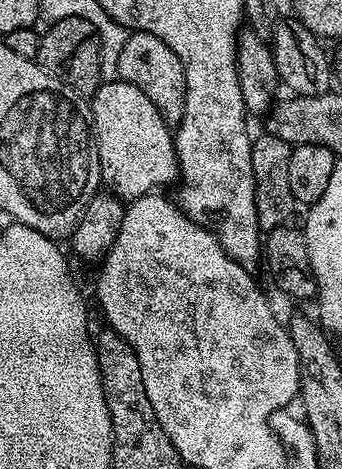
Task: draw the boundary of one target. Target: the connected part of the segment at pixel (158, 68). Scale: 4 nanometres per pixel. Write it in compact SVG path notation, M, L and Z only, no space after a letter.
M129 33L122 48L122 56L118 56L118 78L140 88L168 127L175 128L180 125L182 112L186 108L186 76L182 60L178 60L172 49L162 44L162 40L158 40L158 36Z

